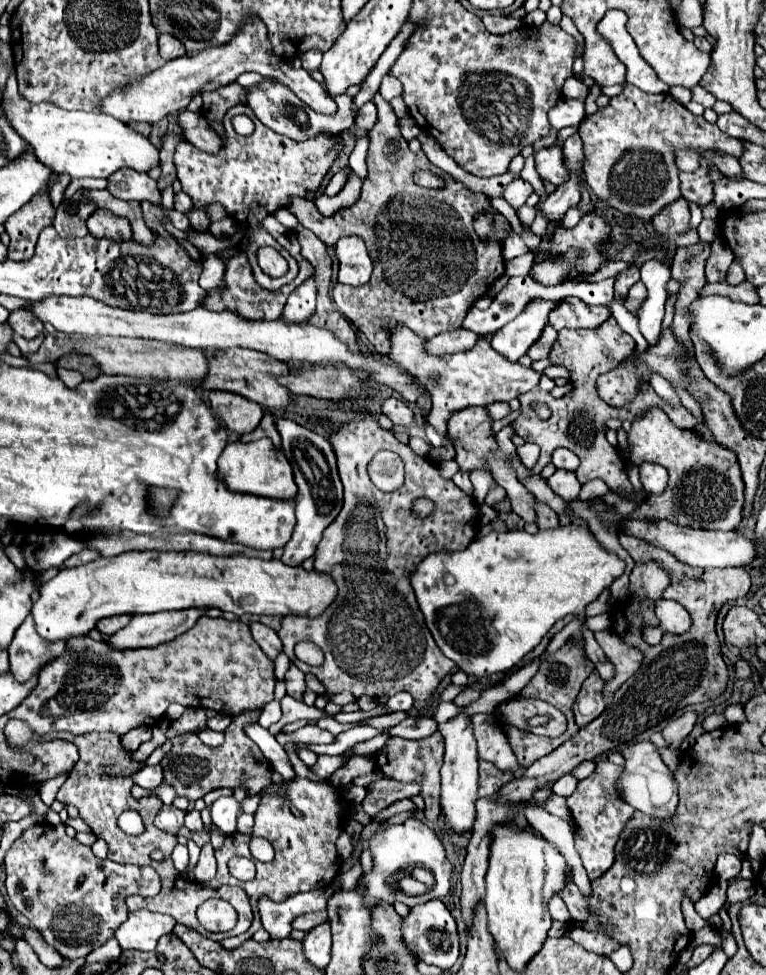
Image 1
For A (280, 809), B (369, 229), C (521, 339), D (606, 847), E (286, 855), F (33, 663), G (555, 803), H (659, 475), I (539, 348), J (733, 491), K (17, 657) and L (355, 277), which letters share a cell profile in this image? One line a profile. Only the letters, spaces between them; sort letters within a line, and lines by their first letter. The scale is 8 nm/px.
A E
B
C
D
F K
G
H
I
J
L

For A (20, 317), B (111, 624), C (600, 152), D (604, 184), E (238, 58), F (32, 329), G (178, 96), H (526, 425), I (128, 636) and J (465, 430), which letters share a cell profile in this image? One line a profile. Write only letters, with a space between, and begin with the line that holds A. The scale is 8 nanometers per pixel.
A F
B
C D
E G
H
I
J

